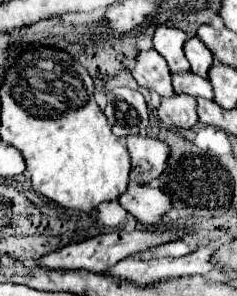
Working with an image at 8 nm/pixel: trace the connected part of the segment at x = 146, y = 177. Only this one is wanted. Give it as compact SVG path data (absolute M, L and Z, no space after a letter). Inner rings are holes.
M132 136L126 138L126 146L132 160L130 180L138 184L150 184L152 180L160 178L160 174L168 168L170 148L154 138L148 136Z

